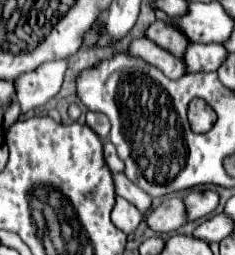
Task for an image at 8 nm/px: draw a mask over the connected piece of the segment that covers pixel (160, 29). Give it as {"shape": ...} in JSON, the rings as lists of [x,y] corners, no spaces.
{"shape":[[[157,20],[147,28],[145,34],[149,40],[155,40],[155,44],[161,44],[169,52],[175,52],[175,56],[183,56],[183,52],[189,46],[189,38],[175,28],[175,24],[169,24],[165,20]]]}

